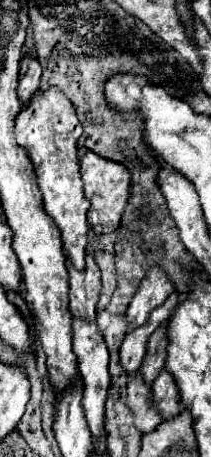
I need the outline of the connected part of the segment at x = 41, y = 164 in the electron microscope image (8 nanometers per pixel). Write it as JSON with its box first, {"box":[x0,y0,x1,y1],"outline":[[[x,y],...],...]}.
{"box":[16,86,90,270],"outline":[[[56,86],[48,88],[46,92],[38,92],[26,106],[20,110],[16,118],[16,140],[24,146],[34,162],[38,186],[44,196],[44,208],[54,218],[56,226],[62,232],[64,250],[70,260],[82,270],[84,254],[86,254],[86,234],[88,234],[88,220],[86,212],[90,202],[84,196],[82,178],[80,178],[80,162],[76,152],[76,142],[82,136],[82,124],[76,116],[76,108],[64,96],[62,90]]]}

